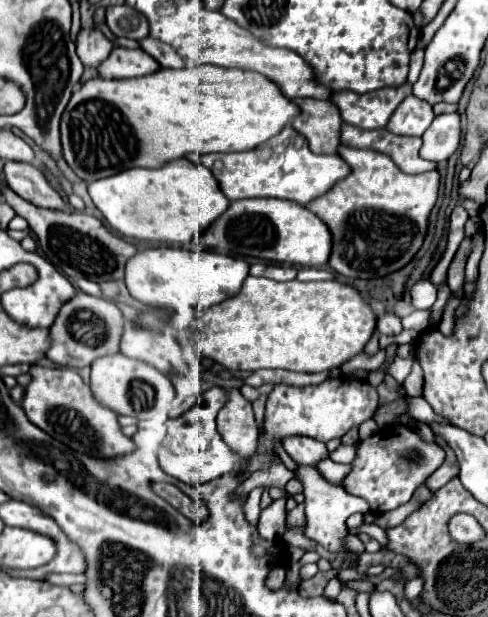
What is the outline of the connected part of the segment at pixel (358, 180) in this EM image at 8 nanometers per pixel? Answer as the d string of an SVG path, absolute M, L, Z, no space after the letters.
M340 146L338 154L348 162L352 174L340 184L336 184L332 190L328 190L324 196L320 196L320 200L308 204L308 208L316 216L320 216L320 220L324 220L332 232L332 256L328 264L348 280L372 280L402 270L406 264L412 262L412 258L424 244L428 232L428 218L438 200L440 172L432 170L410 176L400 172L400 168L396 168L396 164L388 156L374 150Z

